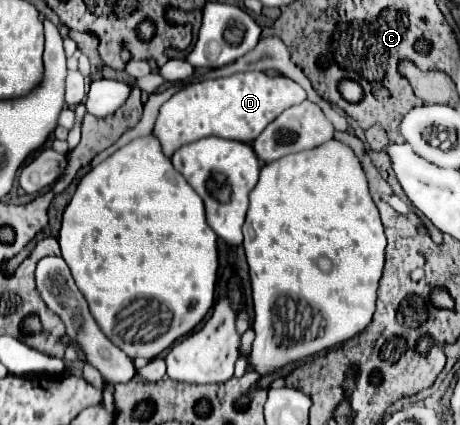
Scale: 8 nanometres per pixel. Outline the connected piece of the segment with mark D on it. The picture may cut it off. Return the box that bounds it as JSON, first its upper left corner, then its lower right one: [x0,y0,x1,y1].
[153,71,307,157]

